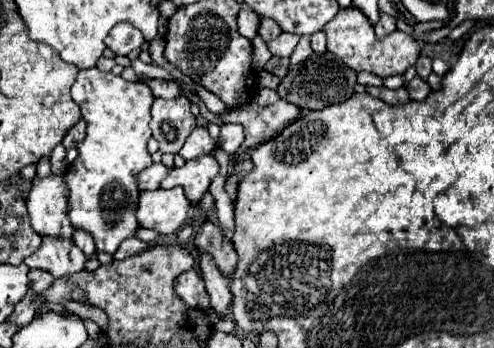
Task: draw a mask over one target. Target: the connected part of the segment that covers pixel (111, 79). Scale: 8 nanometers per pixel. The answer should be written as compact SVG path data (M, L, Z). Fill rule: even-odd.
M98 68L80 70L78 78L72 86L72 100L82 110L82 120L86 120L86 138L78 144L78 158L68 166L64 174L64 184L68 186L68 218L74 228L86 230L94 242L98 252L114 254L122 240L132 238L140 228L136 210L138 210L138 174L152 166L152 158L148 152L150 138L150 106L154 102L154 94L148 90L144 82L128 82L122 76L114 76L112 72L102 72Z

